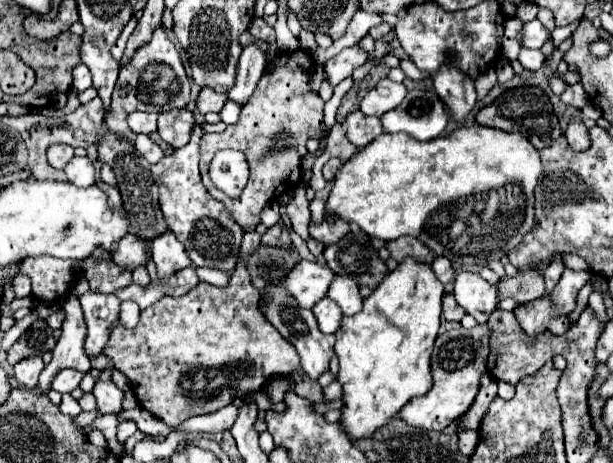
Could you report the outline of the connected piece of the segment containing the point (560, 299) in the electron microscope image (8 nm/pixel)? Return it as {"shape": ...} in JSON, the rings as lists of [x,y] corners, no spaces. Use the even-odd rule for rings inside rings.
{"shape":[[[564,269],[556,289],[552,291],[552,297],[542,297],[514,311],[520,327],[532,337],[538,333],[544,333],[552,317],[570,315],[574,311],[576,295],[588,281],[590,281],[590,271]]]}

